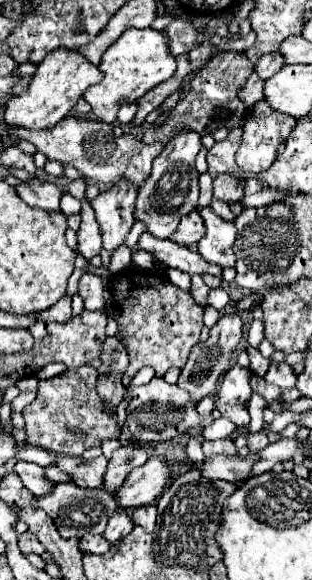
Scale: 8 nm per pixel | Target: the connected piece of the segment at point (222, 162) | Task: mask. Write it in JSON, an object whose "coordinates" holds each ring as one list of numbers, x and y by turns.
{"coordinates":[[243,123,237,125,235,129,231,129,225,141,219,141,209,149,209,153,207,153,209,171,207,173,211,177,217,177,221,173,229,173,229,175,239,177,239,179,247,177,245,171,241,171,239,165,235,163,235,153,241,145,241,133,243,133]]}

